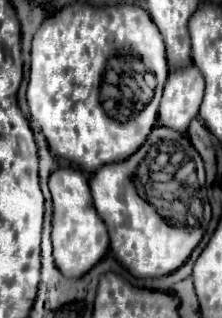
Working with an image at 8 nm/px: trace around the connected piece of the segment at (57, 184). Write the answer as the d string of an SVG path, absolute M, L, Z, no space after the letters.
M60 167L50 175L50 193L54 201L54 219L52 219L52 245L54 261L62 275L70 279L80 279L88 273L108 249L108 231L102 219L98 219L92 207L92 195L88 179L82 171L74 167Z

